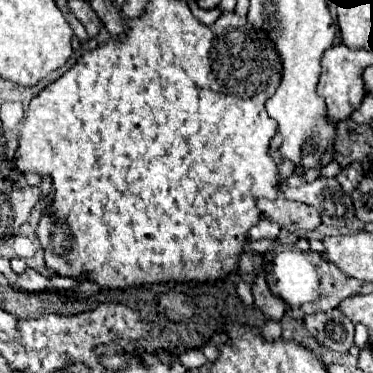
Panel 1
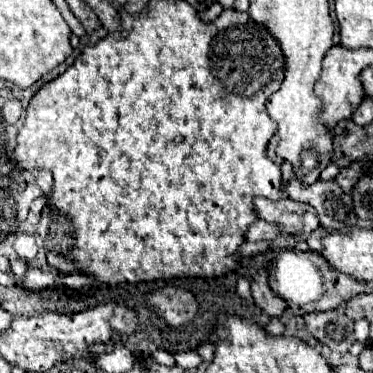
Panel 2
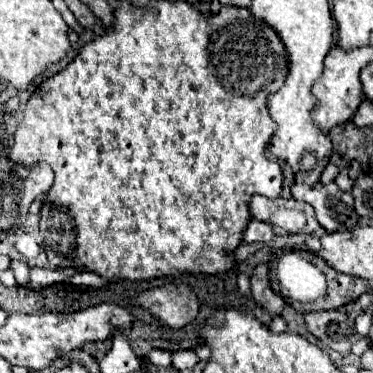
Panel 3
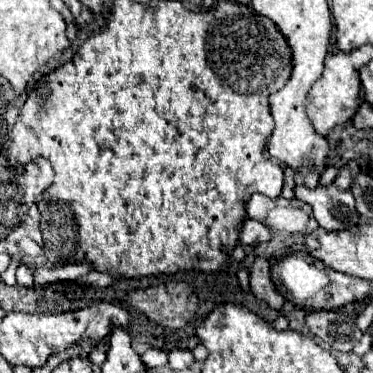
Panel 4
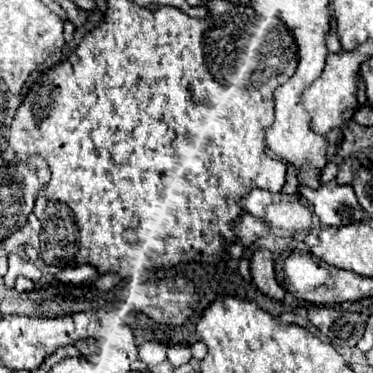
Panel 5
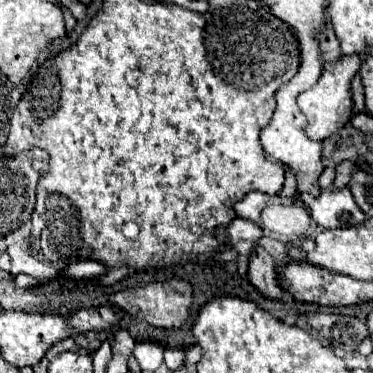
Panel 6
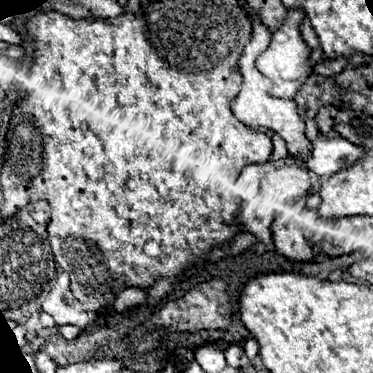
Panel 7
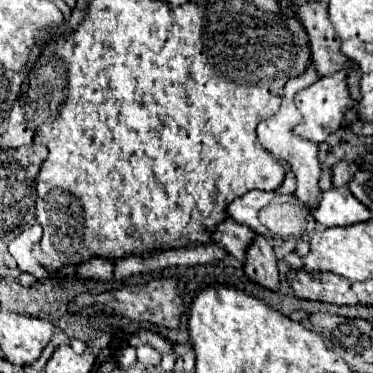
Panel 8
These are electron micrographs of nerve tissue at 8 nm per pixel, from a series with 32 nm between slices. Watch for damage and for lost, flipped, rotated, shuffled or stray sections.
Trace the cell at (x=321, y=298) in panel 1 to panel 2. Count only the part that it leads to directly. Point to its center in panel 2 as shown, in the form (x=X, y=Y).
(x=308, y=283)

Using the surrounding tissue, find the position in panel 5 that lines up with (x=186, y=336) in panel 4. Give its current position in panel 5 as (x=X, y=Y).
(x=188, y=332)

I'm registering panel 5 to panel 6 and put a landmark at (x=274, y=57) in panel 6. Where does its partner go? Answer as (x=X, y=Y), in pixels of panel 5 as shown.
(x=276, y=53)

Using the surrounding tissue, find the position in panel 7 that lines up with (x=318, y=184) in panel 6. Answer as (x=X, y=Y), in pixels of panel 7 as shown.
(x=306, y=138)

